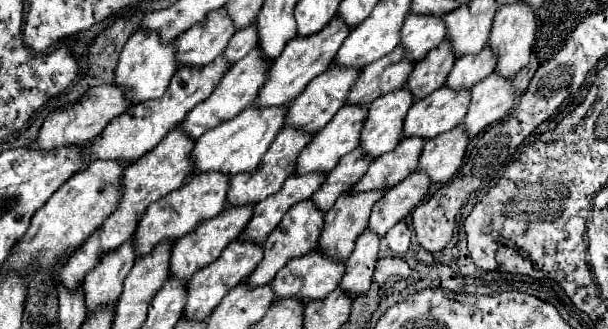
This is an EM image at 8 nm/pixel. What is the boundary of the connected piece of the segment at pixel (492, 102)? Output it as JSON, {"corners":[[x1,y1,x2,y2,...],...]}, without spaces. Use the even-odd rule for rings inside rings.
{"corners":[[491,73,481,83,477,83,471,93,473,99,463,121,471,137,493,125,495,121,501,121,515,105,515,89,511,85,511,79,497,73]]}

